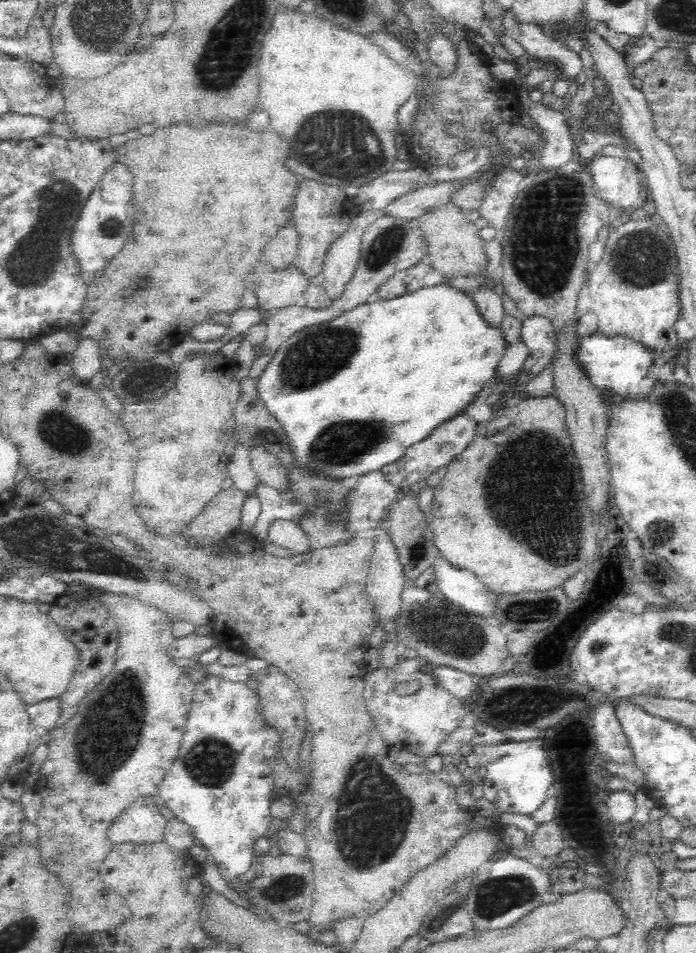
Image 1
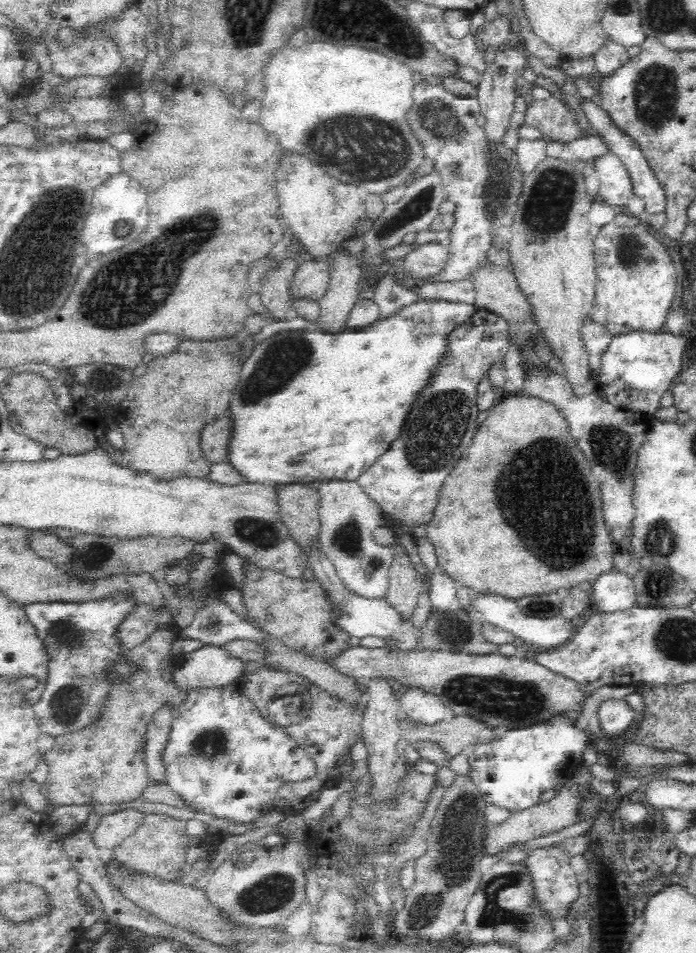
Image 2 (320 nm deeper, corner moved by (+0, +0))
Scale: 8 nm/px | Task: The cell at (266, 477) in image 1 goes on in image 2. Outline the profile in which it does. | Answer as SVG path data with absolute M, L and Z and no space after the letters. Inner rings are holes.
M274 484L279 516L290 535L308 552L310 546L320 546L319 493L308 484Z

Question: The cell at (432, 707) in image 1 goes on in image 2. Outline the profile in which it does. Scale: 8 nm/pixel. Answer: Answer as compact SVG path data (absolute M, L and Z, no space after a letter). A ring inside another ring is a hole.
M410 687L400 697L399 704L403 717L422 726L434 725L444 720L446 710L440 697L420 688Z

